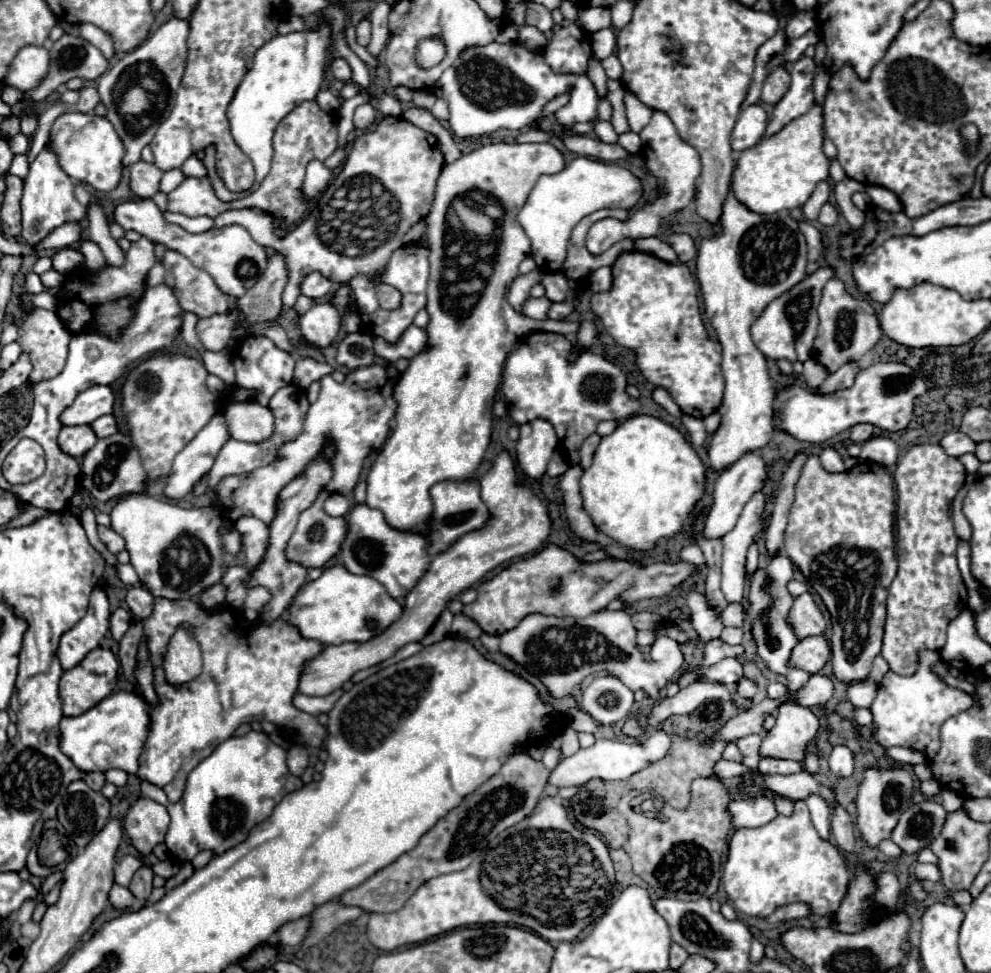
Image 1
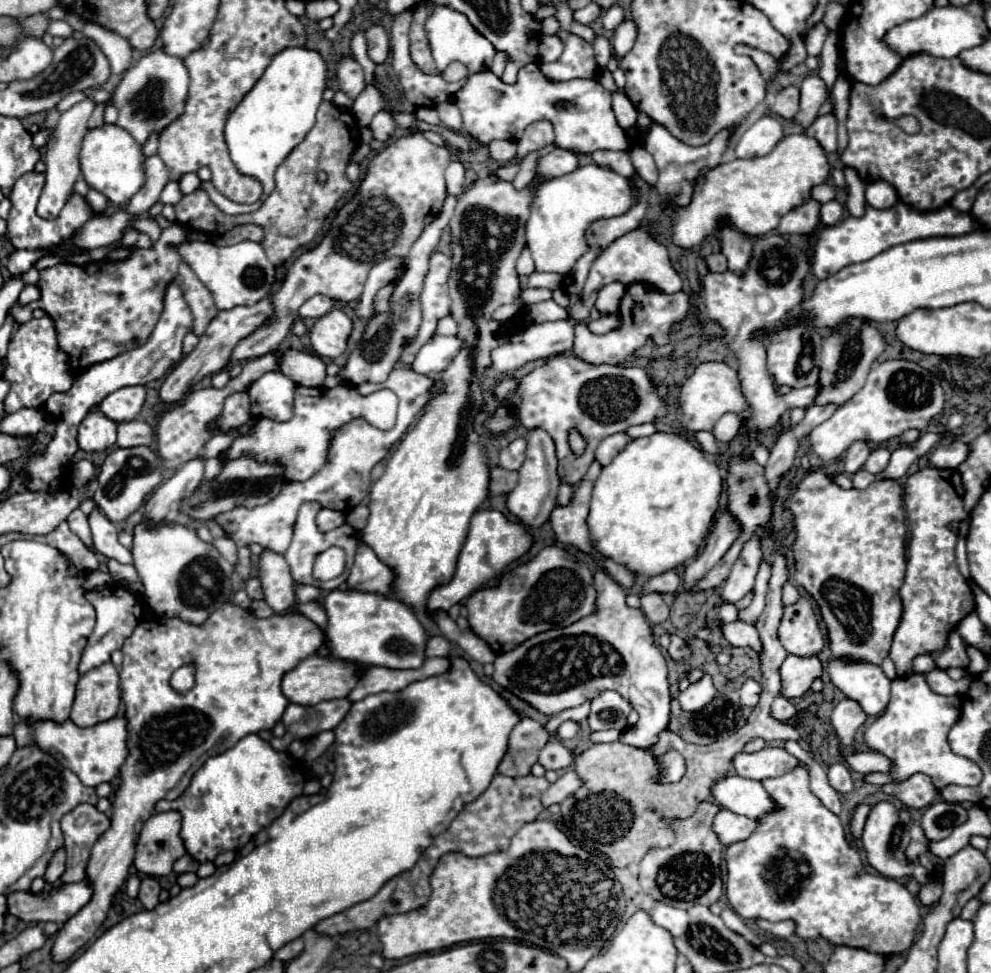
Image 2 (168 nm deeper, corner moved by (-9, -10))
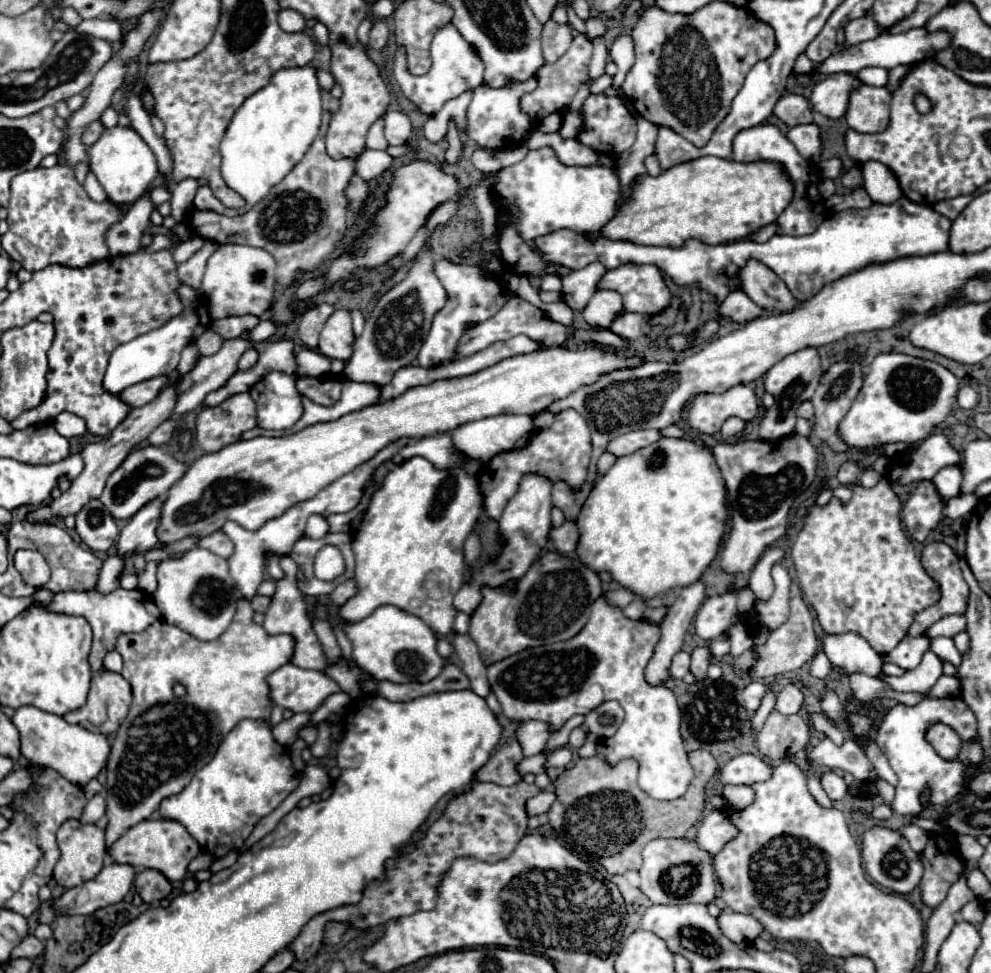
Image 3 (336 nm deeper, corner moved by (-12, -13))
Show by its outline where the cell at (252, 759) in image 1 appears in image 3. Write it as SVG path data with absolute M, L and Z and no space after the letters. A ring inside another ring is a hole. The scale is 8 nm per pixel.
M247 719L241 721L231 733L227 733L215 757L193 775L191 783L181 793L161 801L159 813L163 819L179 821L203 851L211 851L215 857L223 857L229 851L239 849L253 831L253 827L273 809L277 809L297 787L299 787L299 771L293 767L287 749L273 739L271 729L265 721Z

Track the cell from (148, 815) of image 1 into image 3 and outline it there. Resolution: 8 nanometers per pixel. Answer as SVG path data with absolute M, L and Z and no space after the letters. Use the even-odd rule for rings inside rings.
M147 819L139 825L131 827L111 849L109 855L115 863L129 863L133 867L155 869L163 873L169 881L181 881L187 875L189 861L199 853L197 841L187 833L187 829L179 821L169 819Z

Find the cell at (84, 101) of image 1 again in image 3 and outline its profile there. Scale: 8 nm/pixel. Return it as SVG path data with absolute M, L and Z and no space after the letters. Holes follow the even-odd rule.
M93 121L89 127L87 127L87 131L83 133L83 143L89 147L89 145L93 145L99 137L101 137L101 133L105 131L105 127L103 127L103 123L101 121Z

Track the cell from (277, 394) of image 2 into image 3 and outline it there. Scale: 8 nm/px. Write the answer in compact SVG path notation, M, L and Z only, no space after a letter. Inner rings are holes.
M271 371L253 385L257 403L257 425L263 429L291 429L303 415L301 395L293 375Z

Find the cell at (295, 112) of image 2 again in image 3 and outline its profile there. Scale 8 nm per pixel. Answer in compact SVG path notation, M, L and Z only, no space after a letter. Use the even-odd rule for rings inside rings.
M311 65L279 69L271 77L269 85L245 99L245 103L235 111L221 141L221 175L233 191L245 197L247 205L243 209L227 209L213 193L209 193L207 187L199 187L193 207L211 209L229 217L247 213L303 159L311 141L319 133L319 125L321 87L317 81L317 69Z

